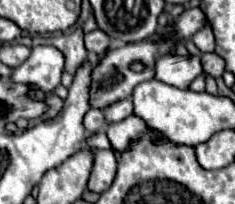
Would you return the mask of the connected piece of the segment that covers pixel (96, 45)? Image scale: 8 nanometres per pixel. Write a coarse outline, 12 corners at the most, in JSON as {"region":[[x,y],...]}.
{"region":[[102,30],[84,36],[84,46],[92,56],[104,56],[110,38]]}

